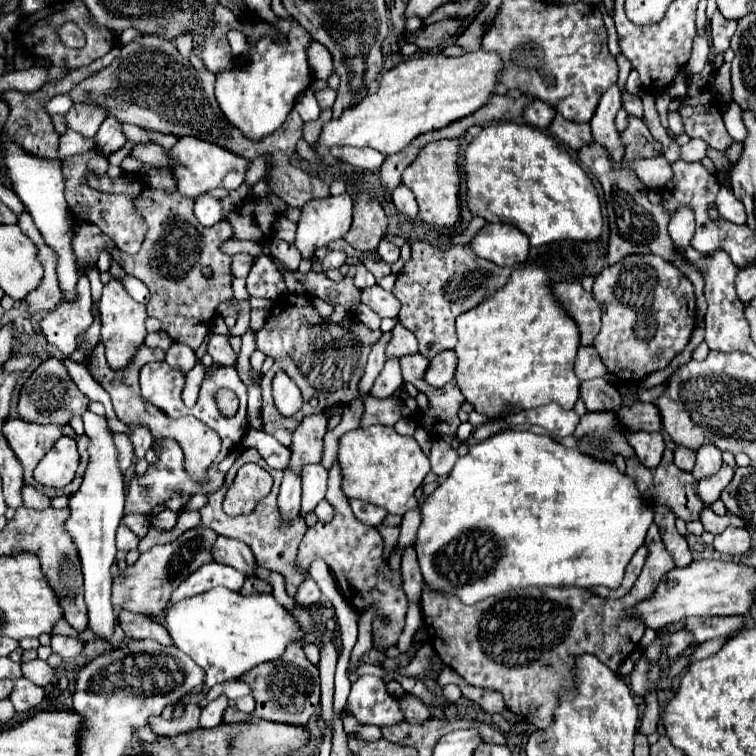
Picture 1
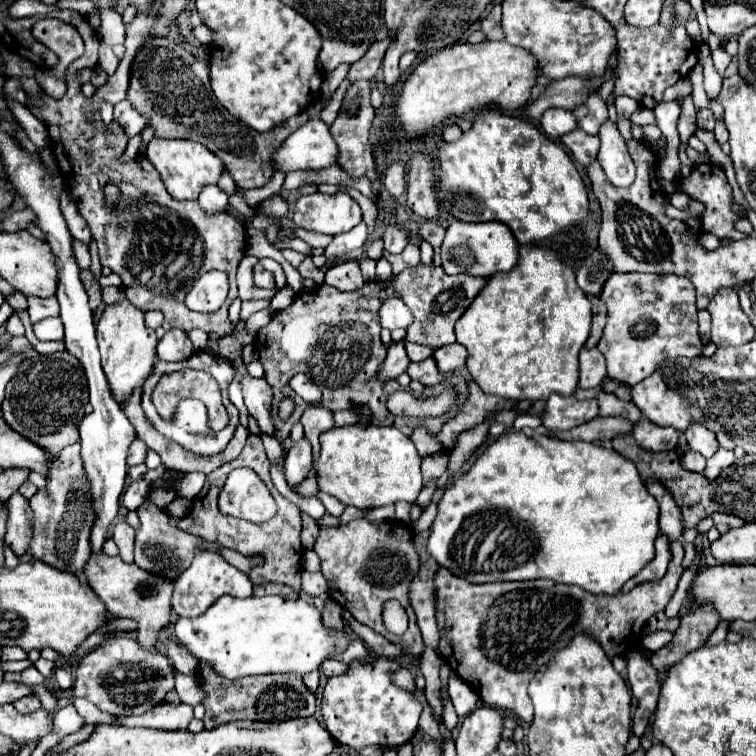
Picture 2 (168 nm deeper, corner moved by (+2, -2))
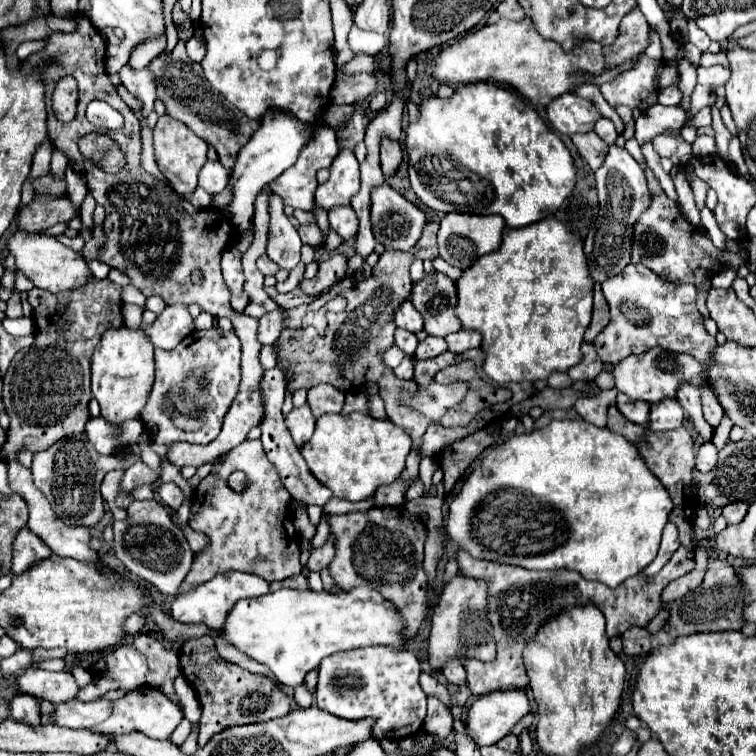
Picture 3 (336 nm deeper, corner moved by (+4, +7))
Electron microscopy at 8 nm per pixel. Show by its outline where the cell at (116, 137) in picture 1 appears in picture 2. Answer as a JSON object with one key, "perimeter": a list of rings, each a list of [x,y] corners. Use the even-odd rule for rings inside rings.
{"perimeter":[[[128,99],[120,101],[118,105],[114,105],[114,119],[120,121],[126,127],[128,137],[134,137],[136,133],[140,133],[142,129],[146,129],[150,125],[148,117],[142,115],[142,113],[138,113]]]}

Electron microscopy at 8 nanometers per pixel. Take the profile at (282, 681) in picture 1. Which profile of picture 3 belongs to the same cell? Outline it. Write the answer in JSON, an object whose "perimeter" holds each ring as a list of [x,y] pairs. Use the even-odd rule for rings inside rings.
{"perimeter":[[[190,638],[182,644],[180,648],[180,666],[182,666],[182,674],[188,680],[188,684],[196,690],[198,698],[200,698],[200,706],[202,706],[202,718],[200,718],[200,738],[198,738],[198,746],[206,744],[208,738],[212,738],[216,732],[220,732],[220,728],[228,728],[232,724],[250,724],[250,722],[264,722],[264,720],[272,720],[272,718],[280,718],[286,716],[290,712],[290,708],[298,708],[296,700],[286,696],[276,684],[272,684],[268,680],[268,694],[248,694],[248,670],[230,664],[226,660],[222,660],[216,652],[214,640],[212,638]]]}

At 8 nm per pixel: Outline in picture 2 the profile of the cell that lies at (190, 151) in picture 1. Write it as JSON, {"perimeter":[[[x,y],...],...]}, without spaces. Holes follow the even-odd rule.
{"perimeter":[[[154,137],[148,143],[146,157],[152,161],[156,171],[160,173],[160,179],[164,181],[166,189],[172,193],[174,199],[178,201],[188,201],[188,199],[198,199],[198,193],[204,185],[216,183],[220,173],[224,171],[222,161],[210,153],[204,145],[194,143],[190,139],[162,139]]]}

